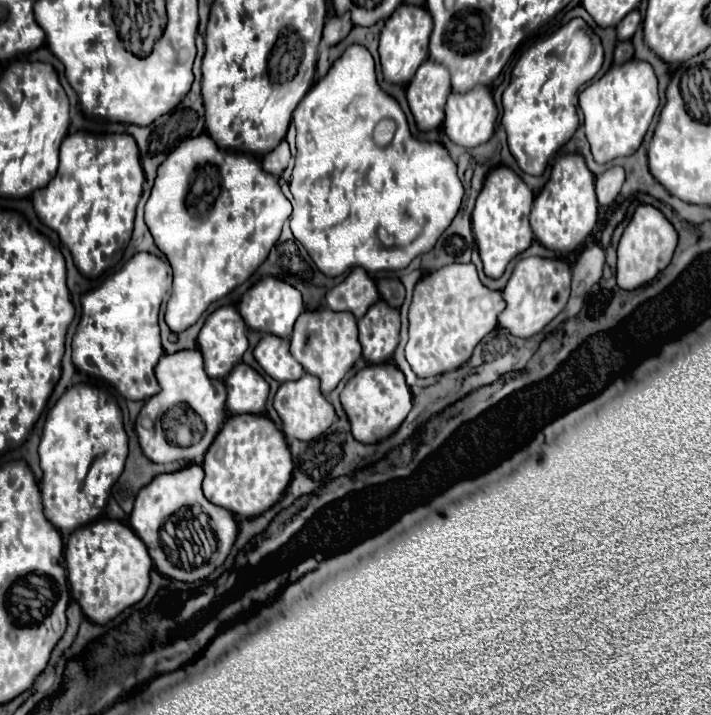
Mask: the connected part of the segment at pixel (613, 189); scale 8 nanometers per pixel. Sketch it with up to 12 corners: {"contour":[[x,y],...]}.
{"contour":[[610,167],[596,177],[600,205],[610,205],[624,183],[624,169]]}

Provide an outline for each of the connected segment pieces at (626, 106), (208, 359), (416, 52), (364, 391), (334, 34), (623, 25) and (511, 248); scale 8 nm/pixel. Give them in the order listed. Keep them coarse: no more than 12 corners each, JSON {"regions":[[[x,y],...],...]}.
{"regions":[[[638,59],[580,91],[596,163],[632,155],[660,105]],[[236,307],[208,315],[198,335],[206,373],[224,379],[248,349]],[[404,3],[378,45],[384,81],[410,83],[428,59],[432,17]],[[394,363],[360,369],[340,393],[360,443],[390,437],[412,409]],[[348,13],[328,17],[322,39],[336,45],[350,33]],[[634,9],[616,25],[618,41],[632,39],[640,13]],[[488,173],[472,211],[484,273],[498,279],[530,247],[534,193]]]}

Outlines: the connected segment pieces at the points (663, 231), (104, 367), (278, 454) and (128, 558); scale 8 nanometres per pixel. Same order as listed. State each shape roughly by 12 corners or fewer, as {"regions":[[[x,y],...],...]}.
{"regions":[[[636,207],[618,243],[618,287],[652,281],[670,263],[676,229]],[[136,253],[82,297],[72,363],[124,399],[160,391],[170,265]],[[230,415],[204,457],[204,495],[242,517],[292,477],[284,433]],[[120,521],[76,529],[64,559],[84,615],[108,623],[150,583],[146,545]]]}

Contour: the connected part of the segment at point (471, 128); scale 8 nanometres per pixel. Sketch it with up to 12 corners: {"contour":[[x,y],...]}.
{"contour":[[490,87],[450,93],[444,133],[460,147],[492,137]]}

